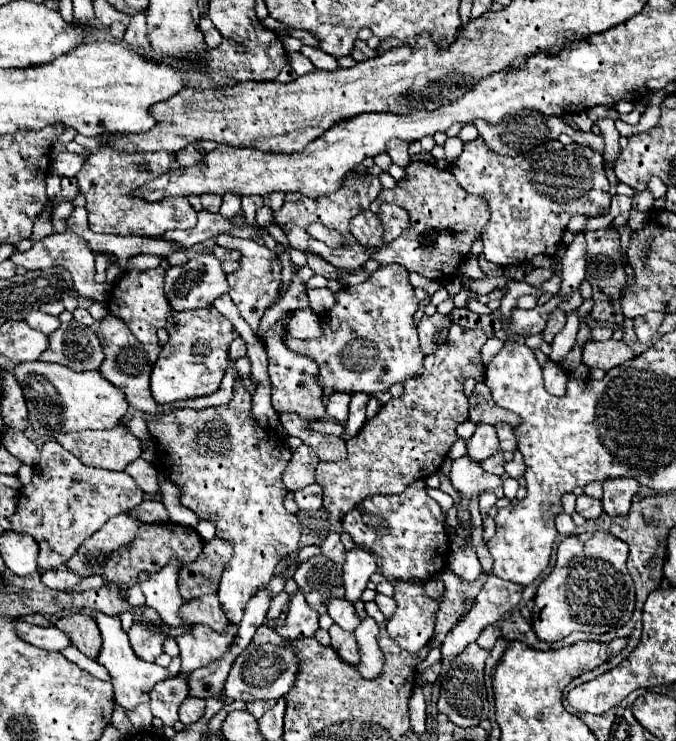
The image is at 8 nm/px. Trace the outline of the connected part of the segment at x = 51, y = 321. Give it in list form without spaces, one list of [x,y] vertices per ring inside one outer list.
[[[40,310],[30,312],[28,318],[26,318],[26,322],[28,322],[32,328],[36,328],[36,330],[40,330],[40,332],[44,332],[44,334],[52,334],[52,332],[60,326],[60,320],[58,320],[58,318],[50,316],[50,314],[44,314],[44,312],[40,312]]]

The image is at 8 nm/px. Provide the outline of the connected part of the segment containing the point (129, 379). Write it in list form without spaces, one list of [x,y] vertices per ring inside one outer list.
[[[108,314],[104,320],[100,320],[100,328],[98,328],[96,336],[102,344],[104,354],[106,354],[106,360],[100,366],[100,374],[104,378],[108,378],[110,384],[118,386],[126,394],[128,404],[132,408],[138,408],[138,410],[144,410],[144,412],[156,412],[158,404],[154,402],[154,398],[150,394],[150,370],[152,370],[152,366],[158,358],[160,344],[138,342],[132,336],[132,332],[128,330],[128,326],[124,324],[124,320],[120,320],[118,316],[112,316],[112,314]]]

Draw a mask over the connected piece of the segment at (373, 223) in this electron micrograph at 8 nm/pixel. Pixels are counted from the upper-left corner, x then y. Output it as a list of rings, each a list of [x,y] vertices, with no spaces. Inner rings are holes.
[[[412,162],[406,168],[406,176],[396,182],[396,188],[382,190],[378,200],[358,214],[350,222],[350,232],[362,246],[376,248],[374,260],[382,266],[402,264],[408,272],[418,272],[424,278],[448,282],[458,274],[464,256],[470,252],[472,242],[480,236],[484,224],[488,222],[488,206],[480,196],[468,194],[448,170],[438,170],[432,164]],[[390,202],[408,212],[410,218],[418,218],[418,238],[400,236],[392,244],[382,246],[382,226],[380,226],[380,204]]]

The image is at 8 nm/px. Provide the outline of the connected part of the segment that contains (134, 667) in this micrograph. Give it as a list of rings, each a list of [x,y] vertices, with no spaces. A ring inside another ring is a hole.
[[[96,612],[96,624],[98,624],[98,628],[102,632],[102,640],[104,640],[102,652],[98,656],[98,662],[110,674],[110,682],[114,686],[114,700],[116,700],[116,704],[122,706],[124,710],[132,710],[134,706],[148,702],[154,684],[160,682],[160,680],[170,678],[170,672],[166,668],[160,668],[156,664],[142,662],[140,658],[136,658],[136,654],[130,648],[128,634],[120,626],[120,618],[118,616],[104,616],[104,614]]]

